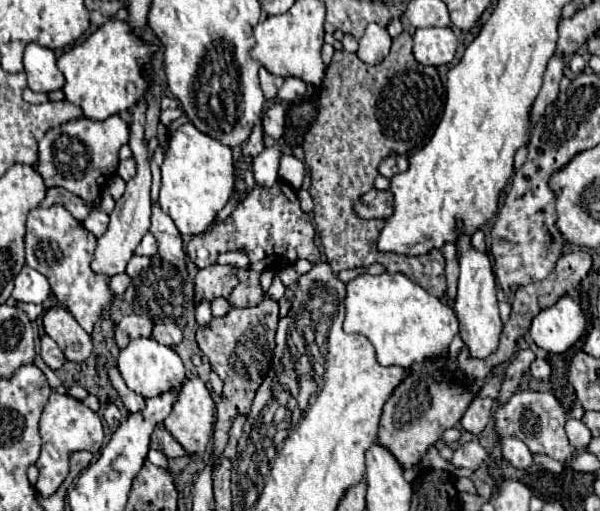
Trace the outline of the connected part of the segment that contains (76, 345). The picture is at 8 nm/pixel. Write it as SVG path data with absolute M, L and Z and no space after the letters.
M51 307L43 317L45 333L61 347L69 361L85 361L93 353L91 337L65 307Z

